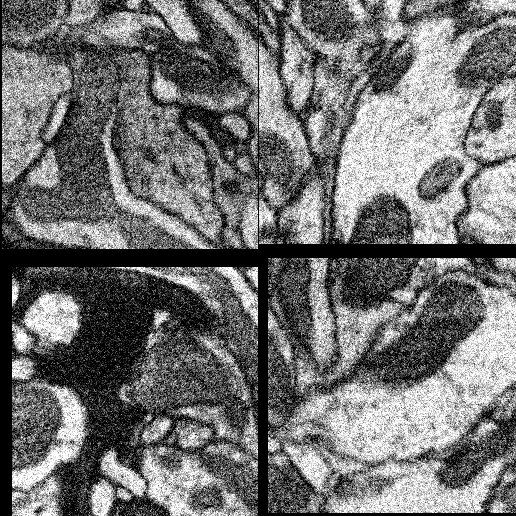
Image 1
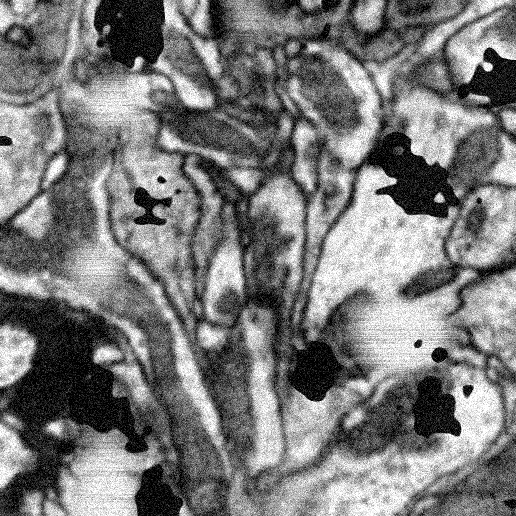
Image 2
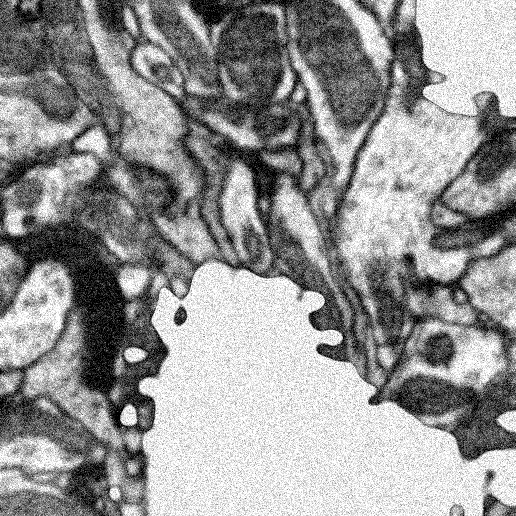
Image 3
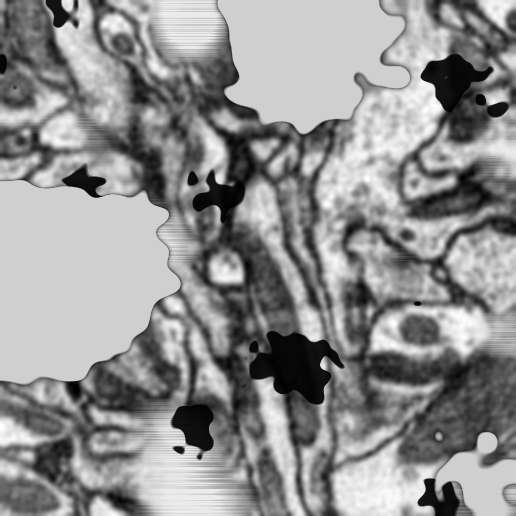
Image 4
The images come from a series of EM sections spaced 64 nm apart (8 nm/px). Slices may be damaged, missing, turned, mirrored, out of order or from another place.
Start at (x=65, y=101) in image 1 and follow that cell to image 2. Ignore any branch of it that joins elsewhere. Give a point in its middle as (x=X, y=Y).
(x=58, y=167)

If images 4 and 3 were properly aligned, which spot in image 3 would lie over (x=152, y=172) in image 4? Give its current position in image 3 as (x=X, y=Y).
(x=193, y=190)

